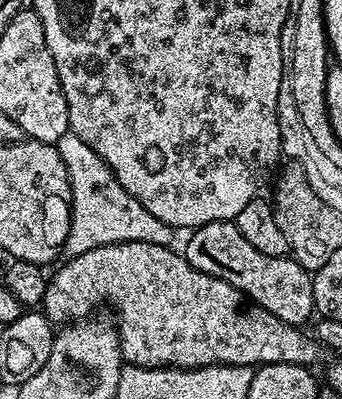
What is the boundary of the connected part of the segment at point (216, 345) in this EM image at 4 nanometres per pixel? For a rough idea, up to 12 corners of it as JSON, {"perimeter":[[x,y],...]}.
{"perimeter":[[154,243],[51,274],[53,323],[120,312],[147,369],[315,366],[322,346]]}

